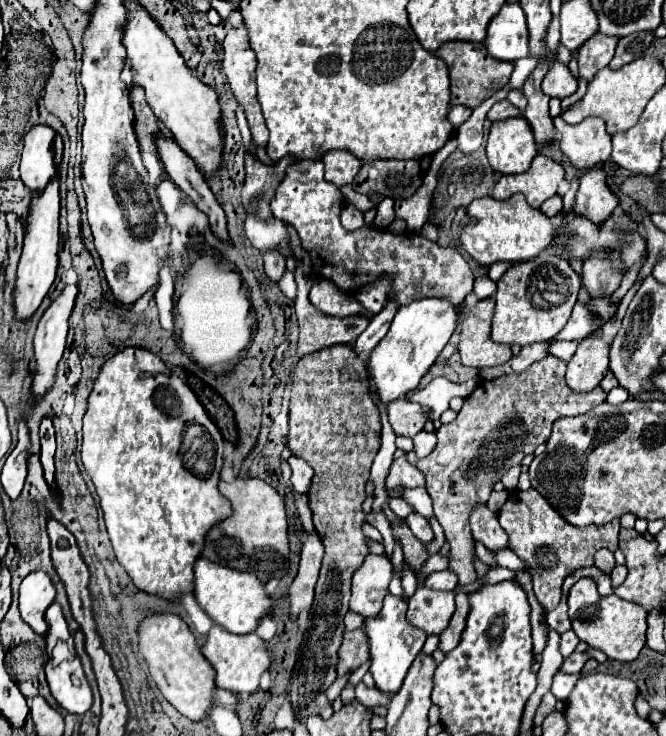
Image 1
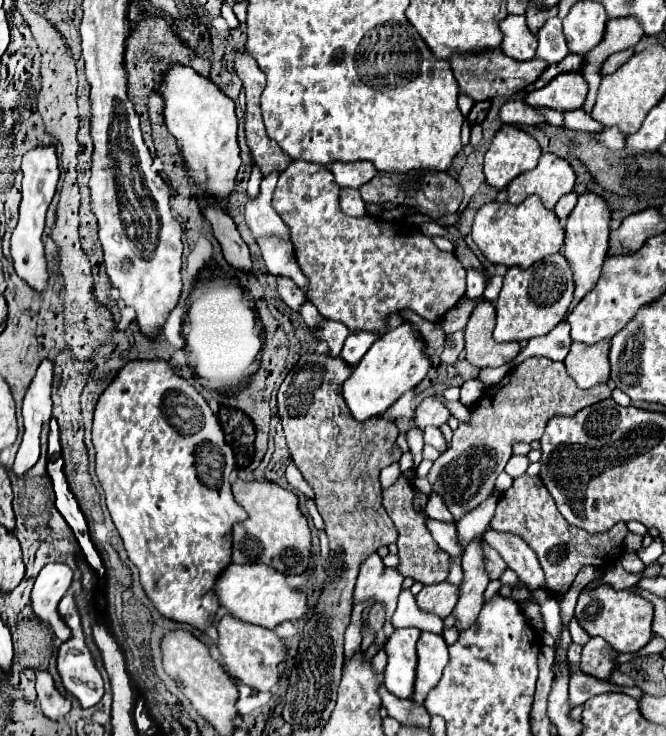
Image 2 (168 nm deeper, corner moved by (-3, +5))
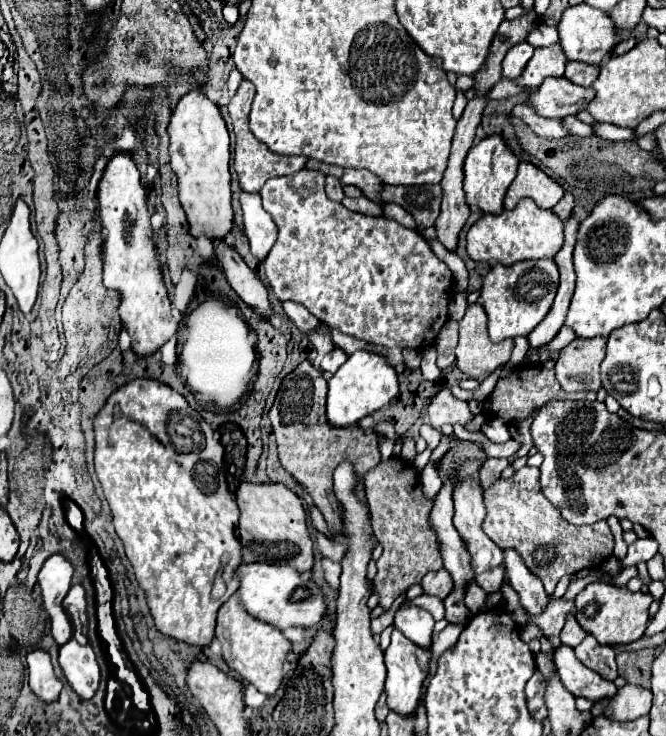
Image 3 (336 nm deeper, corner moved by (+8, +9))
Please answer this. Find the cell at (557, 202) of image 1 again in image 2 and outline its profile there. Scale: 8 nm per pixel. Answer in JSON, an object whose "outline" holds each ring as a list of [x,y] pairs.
{"outline":[[[568,192],[568,194],[564,194],[564,198],[560,198],[560,202],[558,202],[556,208],[554,208],[556,216],[558,216],[560,220],[568,218],[568,214],[572,212],[572,208],[576,206],[576,200],[578,200],[578,194],[576,194],[576,192]]]}

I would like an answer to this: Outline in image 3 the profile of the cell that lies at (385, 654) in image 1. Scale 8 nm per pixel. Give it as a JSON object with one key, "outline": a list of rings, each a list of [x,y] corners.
{"outline":[[[393,630],[391,634],[391,646],[385,650],[385,664],[387,664],[387,680],[385,680],[385,692],[387,692],[387,706],[401,714],[401,716],[413,716],[421,704],[423,696],[423,682],[429,678],[429,662],[433,658],[431,648],[421,648],[409,642],[399,630]]]}

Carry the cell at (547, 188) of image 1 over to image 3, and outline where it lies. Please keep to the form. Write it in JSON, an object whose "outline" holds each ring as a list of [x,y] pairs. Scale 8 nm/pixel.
{"outline":[[[521,162],[519,172],[507,190],[505,208],[513,210],[521,198],[531,198],[539,208],[551,210],[563,198],[563,194],[565,190],[543,170],[531,162]]]}

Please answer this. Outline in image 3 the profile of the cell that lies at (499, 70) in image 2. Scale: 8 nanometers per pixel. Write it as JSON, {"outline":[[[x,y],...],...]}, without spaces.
{"outline":[[[559,44],[547,48],[535,48],[533,58],[529,60],[521,78],[515,80],[519,86],[539,86],[545,78],[561,78],[567,58]]]}

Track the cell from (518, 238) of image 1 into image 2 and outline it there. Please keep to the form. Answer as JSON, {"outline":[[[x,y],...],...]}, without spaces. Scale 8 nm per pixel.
{"outline":[[[528,196],[524,202],[510,204],[510,202],[486,202],[474,218],[472,238],[480,252],[492,264],[504,266],[520,266],[528,268],[536,260],[542,260],[548,254],[556,254],[564,244],[564,230],[552,210],[546,210],[538,196]]]}

